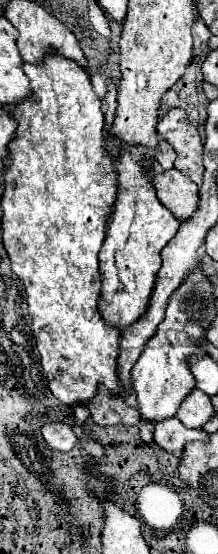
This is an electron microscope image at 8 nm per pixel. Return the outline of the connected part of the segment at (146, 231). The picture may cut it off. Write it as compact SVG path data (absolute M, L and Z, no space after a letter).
M128 147L116 161L120 181L118 207L114 207L112 223L108 225L108 235L98 255L102 277L98 309L106 323L118 327L120 331L128 329L128 325L134 325L146 313L156 273L162 263L160 251L180 227L180 221L158 201L152 187L152 173L146 173L140 165L142 155L144 149Z

